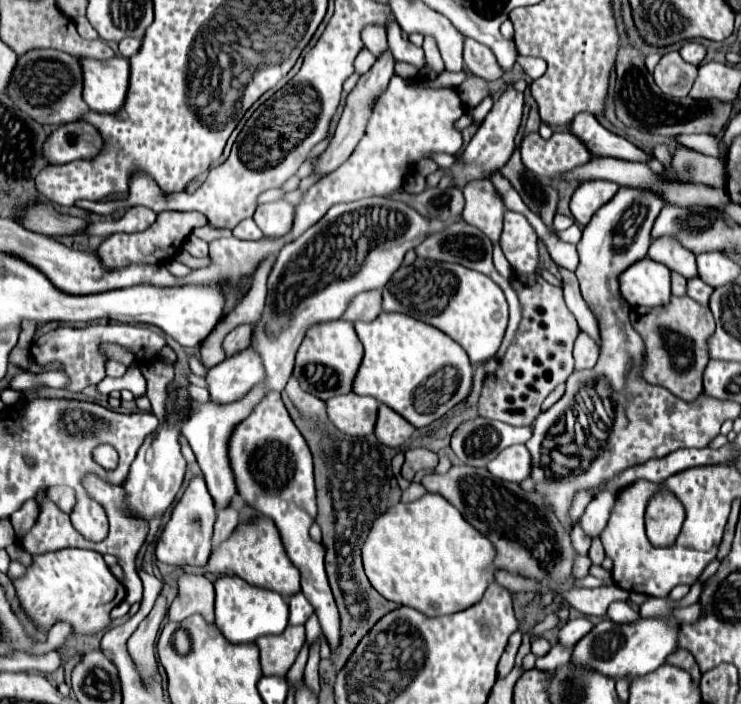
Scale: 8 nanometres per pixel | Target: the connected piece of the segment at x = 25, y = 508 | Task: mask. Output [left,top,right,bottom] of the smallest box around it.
[11,498,39,538]

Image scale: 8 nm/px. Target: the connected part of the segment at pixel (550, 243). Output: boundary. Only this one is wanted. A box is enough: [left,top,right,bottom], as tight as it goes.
[525,212,579,270]

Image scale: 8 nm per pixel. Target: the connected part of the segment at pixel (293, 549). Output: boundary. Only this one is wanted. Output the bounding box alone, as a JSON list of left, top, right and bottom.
[229,392,339,650]

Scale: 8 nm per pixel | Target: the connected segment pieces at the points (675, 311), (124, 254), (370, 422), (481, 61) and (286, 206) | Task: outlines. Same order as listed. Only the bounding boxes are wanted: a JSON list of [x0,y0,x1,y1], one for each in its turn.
[[631,296,715,402],[97,212,207,268],[327,392,379,436],[463,38,503,80],[253,200,293,236]]

